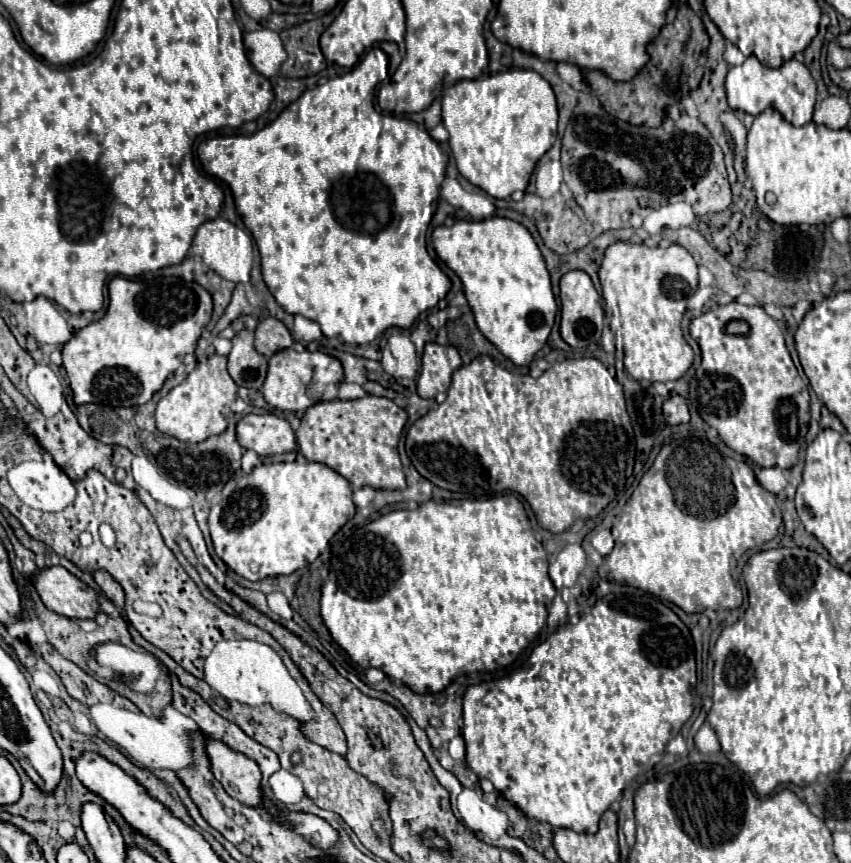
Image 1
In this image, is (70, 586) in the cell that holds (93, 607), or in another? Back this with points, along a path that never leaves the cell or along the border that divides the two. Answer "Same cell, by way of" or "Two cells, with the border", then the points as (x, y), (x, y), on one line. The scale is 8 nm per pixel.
Same cell, by way of (81, 596)

